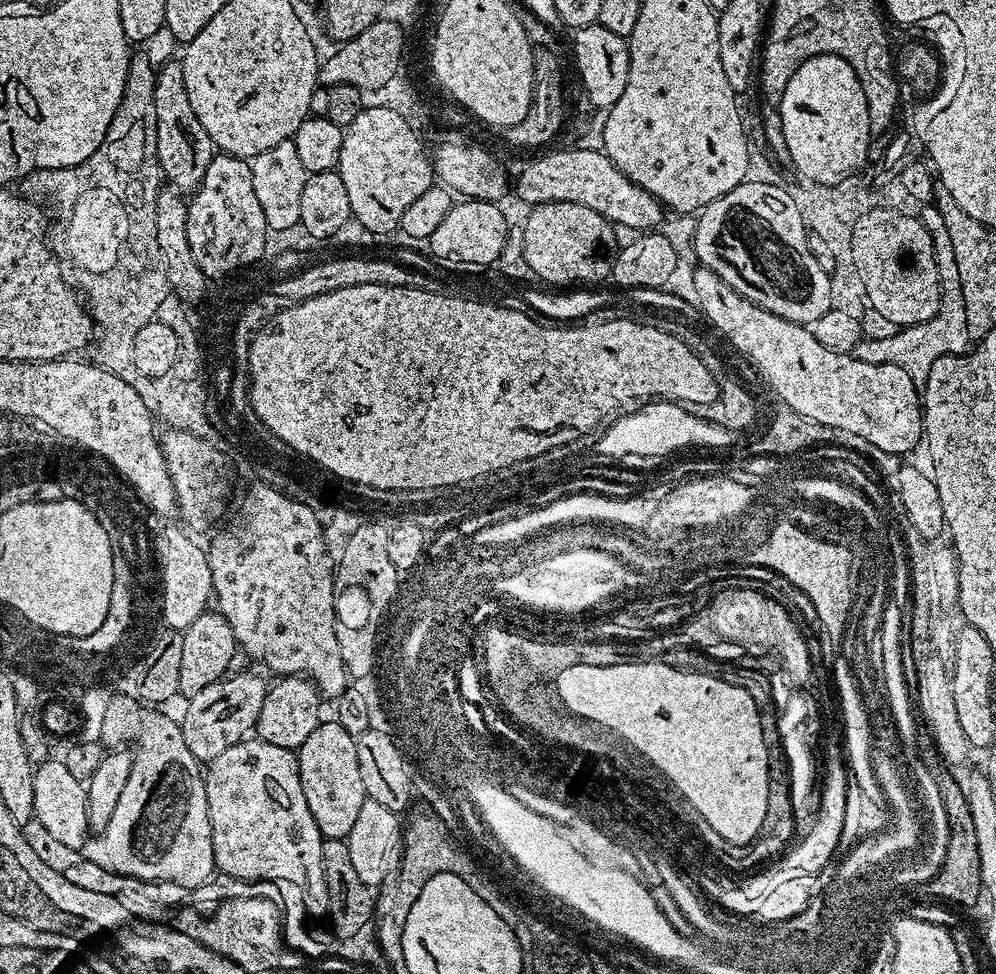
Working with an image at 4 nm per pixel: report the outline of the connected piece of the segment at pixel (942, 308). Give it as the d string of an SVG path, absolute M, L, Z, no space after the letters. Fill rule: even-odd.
M932 244L936 259L936 279L944 276L944 281L938 284L938 299L936 313L928 320L909 327L899 336L893 334L883 340L865 339L858 350L851 354L852 360L858 366L871 368L897 368L912 384L913 389L923 389L925 382L930 378L930 370L943 360L955 360L963 357L964 344L969 343L966 330L966 315L963 313L962 288L956 288L956 274L958 272L957 259L951 244Z

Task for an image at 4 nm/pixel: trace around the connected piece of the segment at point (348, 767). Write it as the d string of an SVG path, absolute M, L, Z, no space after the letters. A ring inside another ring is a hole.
M337 722L321 723L302 750L304 773L310 798L314 802L322 826L329 837L348 838L358 830L362 810L370 802L366 778L362 770L362 744L355 735L348 733Z

